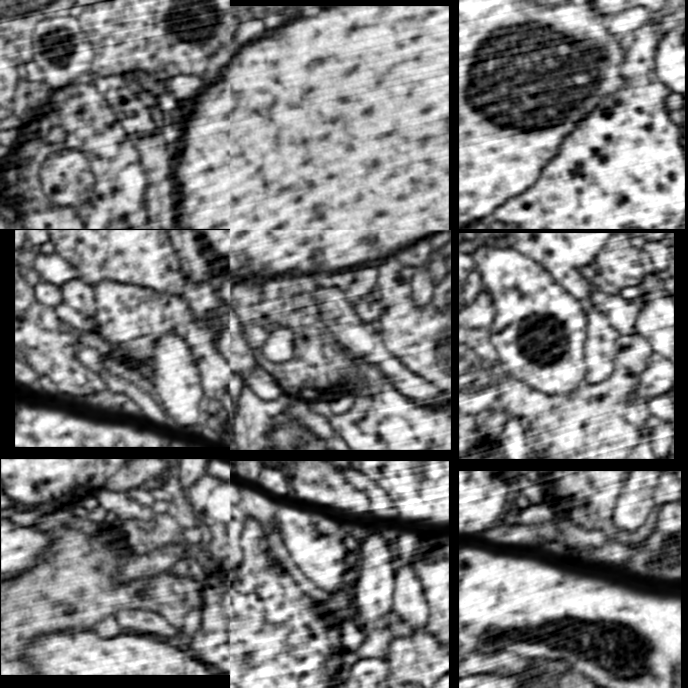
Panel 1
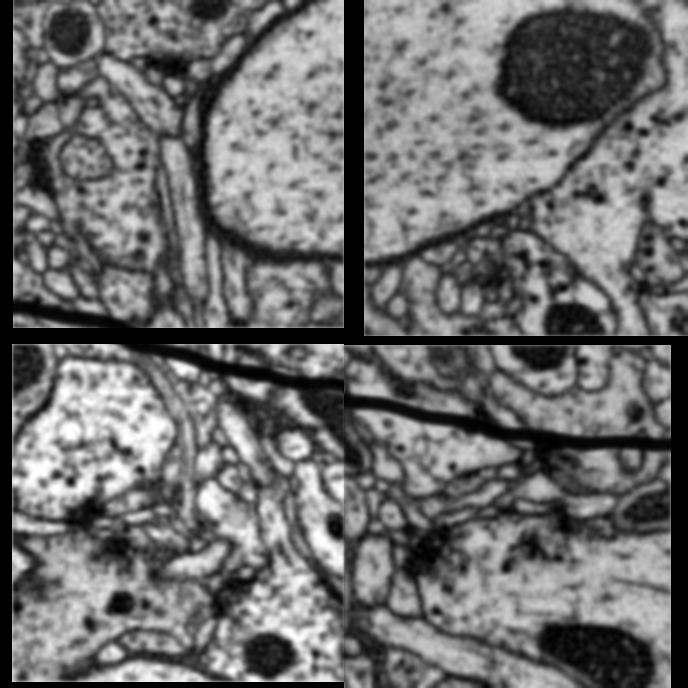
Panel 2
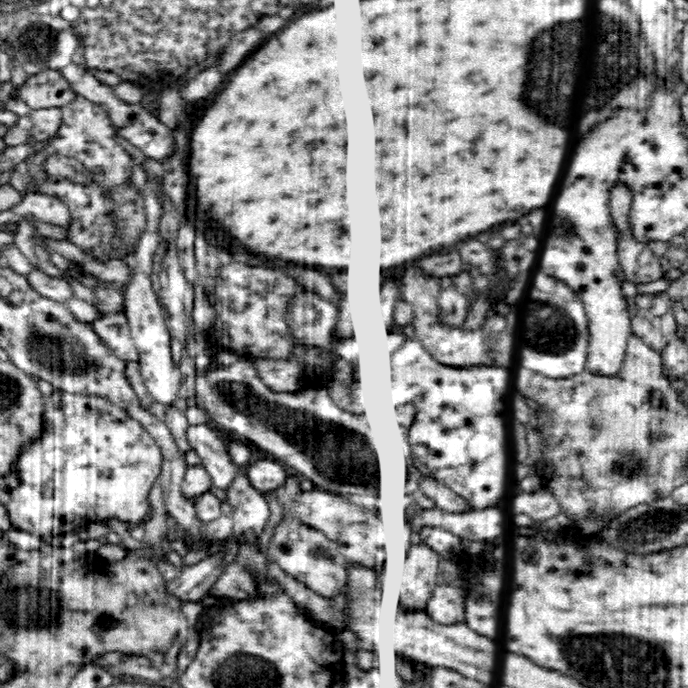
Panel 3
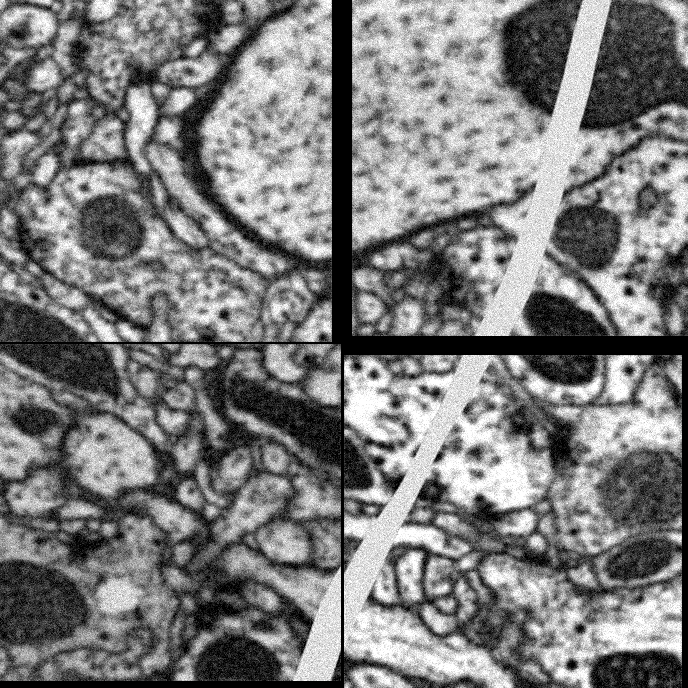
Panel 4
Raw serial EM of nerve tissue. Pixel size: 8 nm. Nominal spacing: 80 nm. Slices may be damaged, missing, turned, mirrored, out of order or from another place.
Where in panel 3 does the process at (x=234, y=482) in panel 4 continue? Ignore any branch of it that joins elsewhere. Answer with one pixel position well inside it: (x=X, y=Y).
(x=266, y=475)

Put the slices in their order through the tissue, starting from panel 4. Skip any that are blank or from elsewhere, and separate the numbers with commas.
4, 3, 2, 1

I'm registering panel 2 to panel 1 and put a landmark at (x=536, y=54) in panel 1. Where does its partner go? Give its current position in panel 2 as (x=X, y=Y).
(x=560, y=45)

